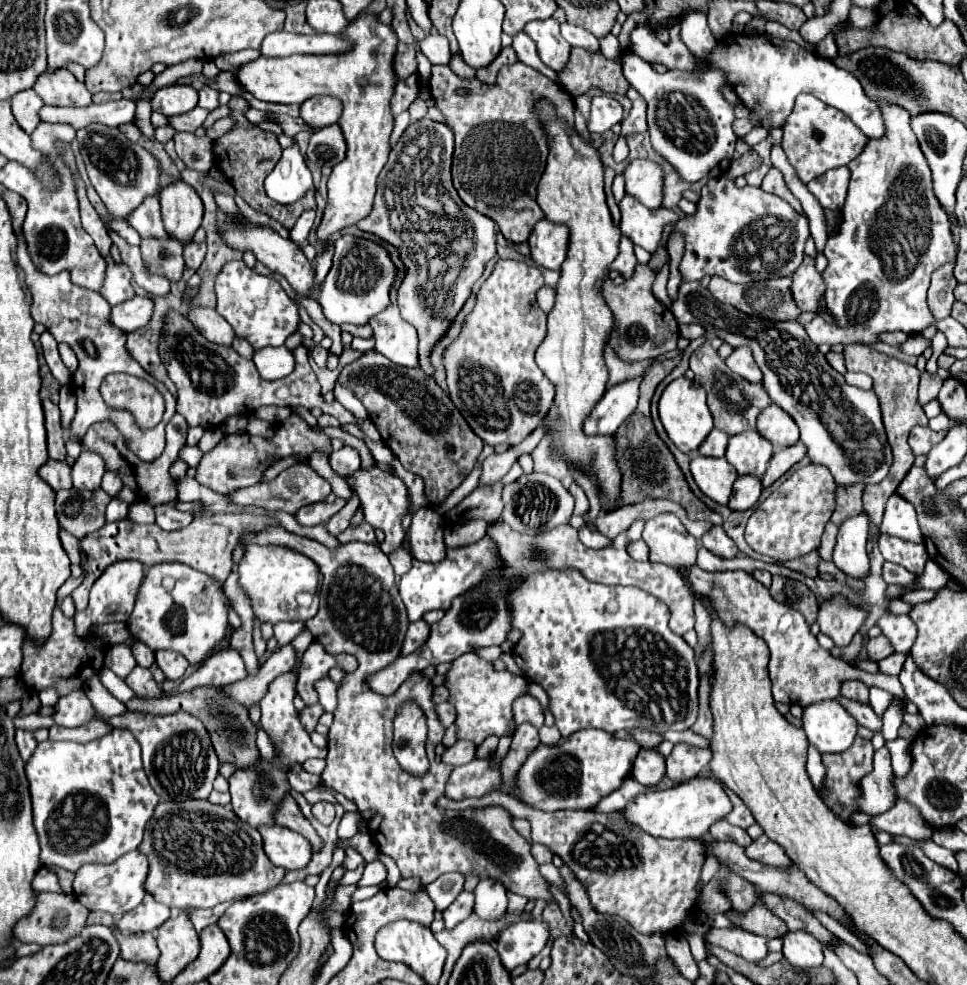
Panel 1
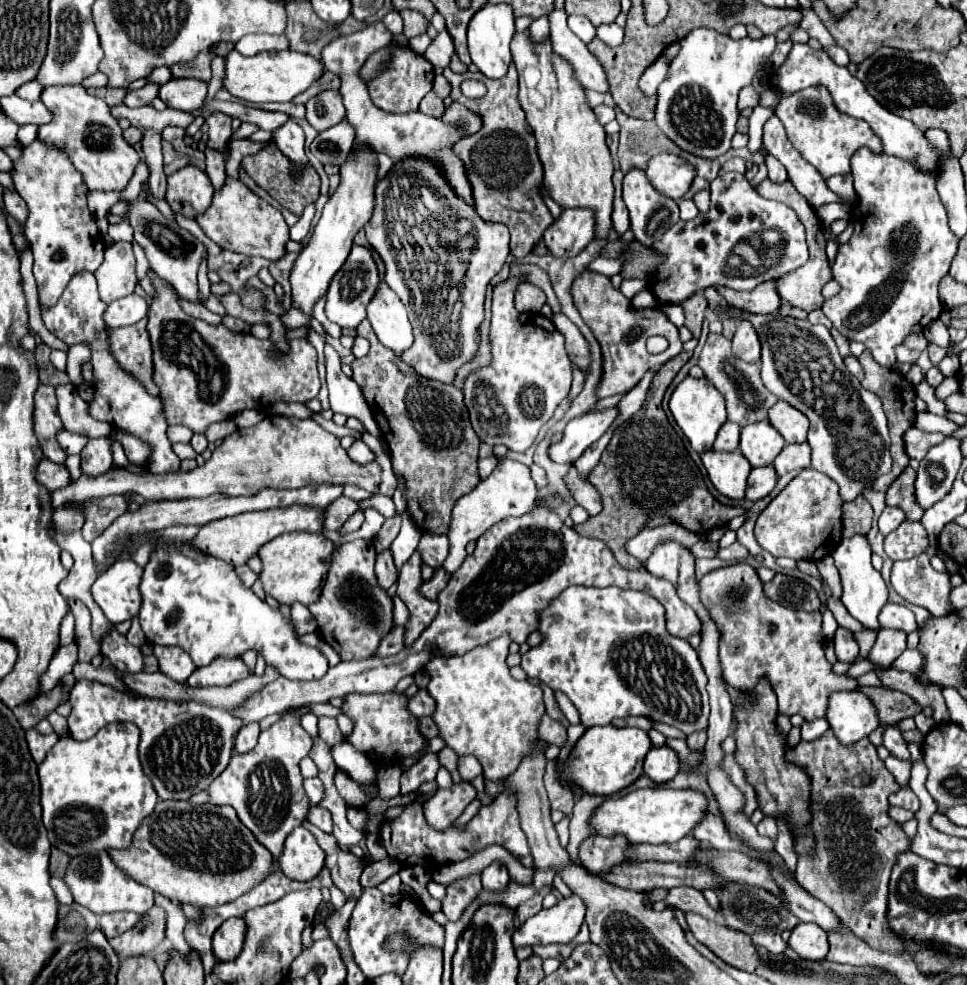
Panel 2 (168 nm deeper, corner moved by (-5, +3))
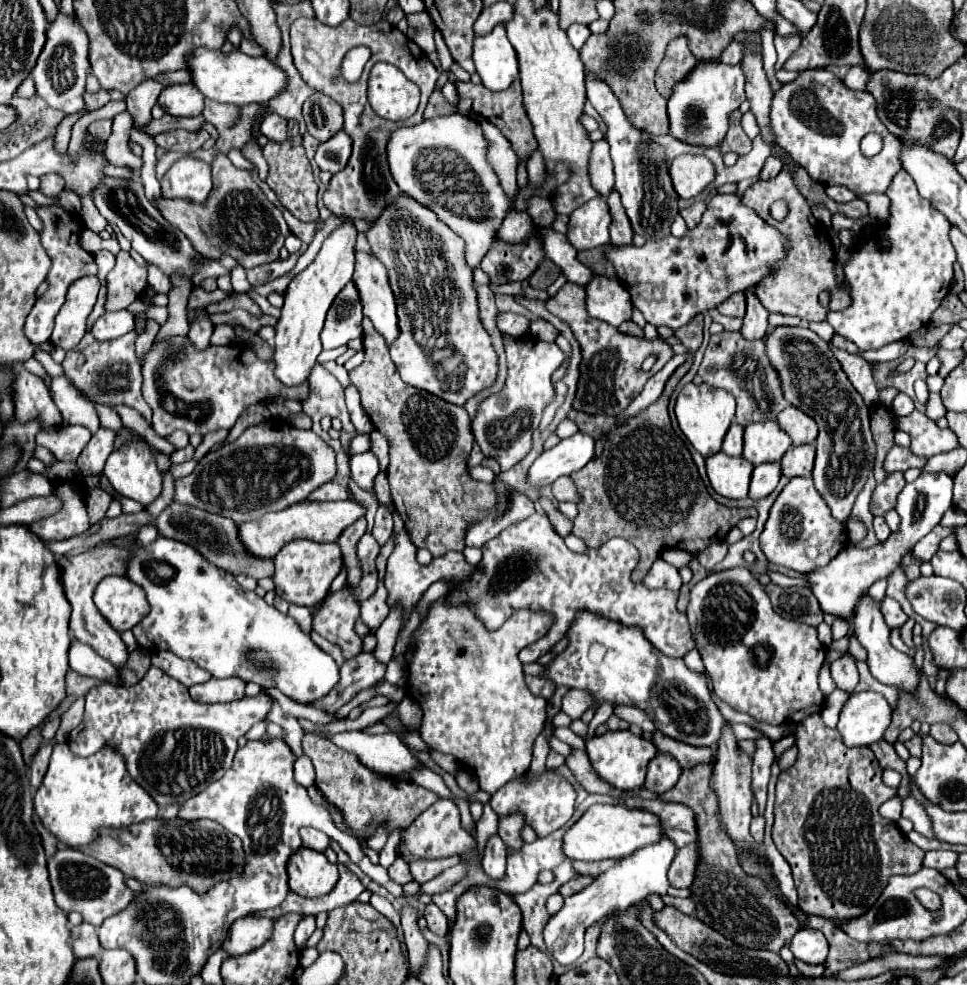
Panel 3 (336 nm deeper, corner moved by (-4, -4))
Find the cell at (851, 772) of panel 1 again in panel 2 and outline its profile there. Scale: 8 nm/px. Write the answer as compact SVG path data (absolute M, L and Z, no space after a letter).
M828 729L822 737L814 741L800 741L796 747L786 751L786 763L798 765L810 777L810 811L812 811L812 833L816 839L814 855L798 855L798 865L794 877L798 883L810 891L816 899L826 903L838 919L852 929L854 935L864 939L870 947L890 953L902 951L902 941L894 939L886 931L886 903L888 903L888 879L890 869L894 867L900 853L910 851L910 839L902 827L888 815L888 795L896 793L900 785L894 775L884 767L884 761L878 757L876 747L862 739L854 745L842 745Z

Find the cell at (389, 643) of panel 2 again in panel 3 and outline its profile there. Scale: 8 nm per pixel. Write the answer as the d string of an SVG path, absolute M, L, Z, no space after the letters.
M365 652L347 660L339 670L341 682L315 704L325 712L335 712L339 706L347 704L357 692L377 684L385 676L385 664L377 662L377 658L373 658L373 652Z

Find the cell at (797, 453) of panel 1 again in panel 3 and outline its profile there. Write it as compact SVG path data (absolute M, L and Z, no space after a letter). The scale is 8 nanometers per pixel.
M805 444L805 446L791 446L785 456L781 458L781 472L787 478L795 476L811 476L813 470L813 460L815 460L815 446Z

